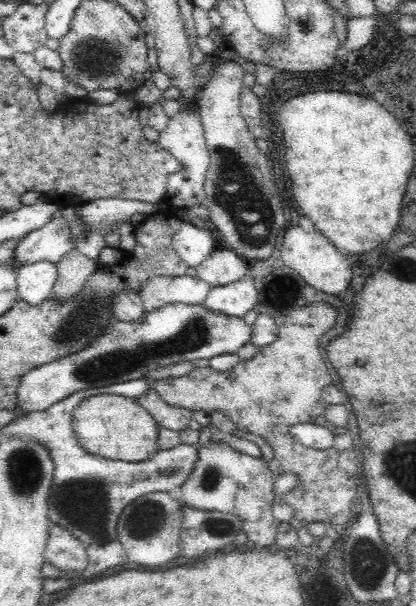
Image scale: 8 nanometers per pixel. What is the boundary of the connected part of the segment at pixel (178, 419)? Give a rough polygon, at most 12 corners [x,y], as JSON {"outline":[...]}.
{"outline":[[154,390],[136,400],[160,427],[188,428],[194,411],[169,405]]}

